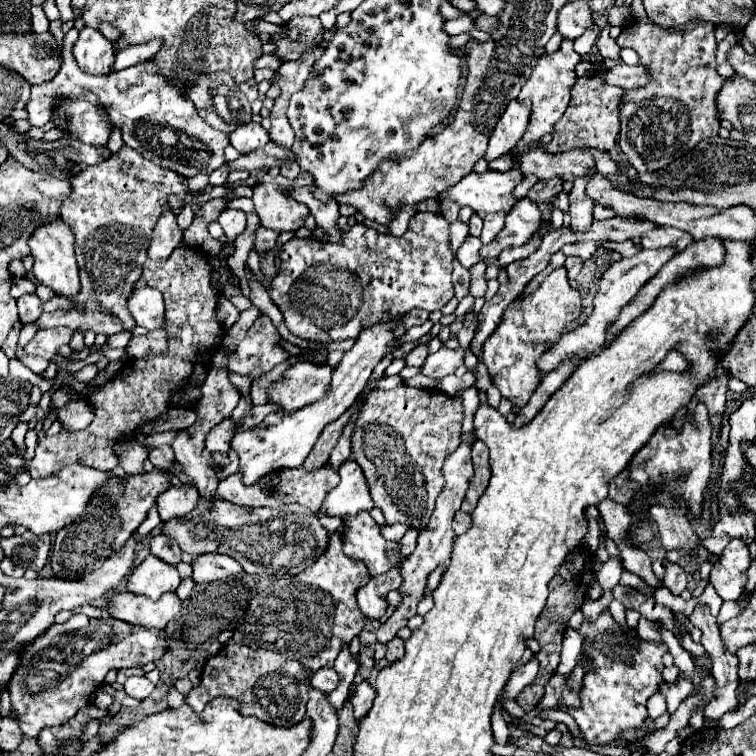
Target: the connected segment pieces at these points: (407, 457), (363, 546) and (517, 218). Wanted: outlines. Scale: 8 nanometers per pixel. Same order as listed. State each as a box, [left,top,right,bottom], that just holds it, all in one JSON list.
[[353,385,463,529],[343,511,403,577],[479,197,543,261]]

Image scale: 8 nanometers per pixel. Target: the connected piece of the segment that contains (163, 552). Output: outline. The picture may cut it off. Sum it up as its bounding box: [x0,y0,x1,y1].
[149,535,181,565]

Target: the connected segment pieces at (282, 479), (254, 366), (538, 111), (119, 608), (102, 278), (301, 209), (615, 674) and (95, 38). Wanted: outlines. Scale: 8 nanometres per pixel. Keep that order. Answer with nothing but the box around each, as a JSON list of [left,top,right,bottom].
[[217,465,339,513],[229,315,289,379],[513,39,581,157],[109,593,181,629],[35,147,187,335],[253,183,309,233],[567,611,667,745],[73,27,115,75]]

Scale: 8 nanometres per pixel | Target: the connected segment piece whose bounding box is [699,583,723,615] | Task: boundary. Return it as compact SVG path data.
M711 583L705 587L705 591L703 591L703 595L699 597L699 601L701 601L701 603L705 603L705 605L709 605L709 607L711 607L711 613L713 613L713 615L719 615L723 600L716 593L716 591L713 591L713 585L711 585Z

